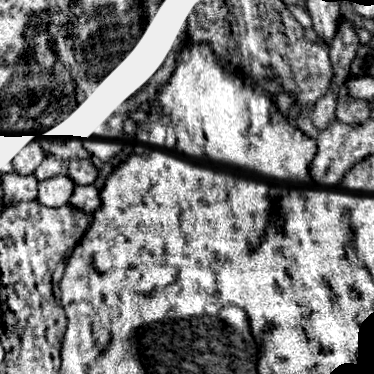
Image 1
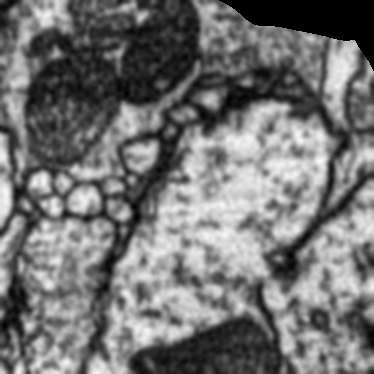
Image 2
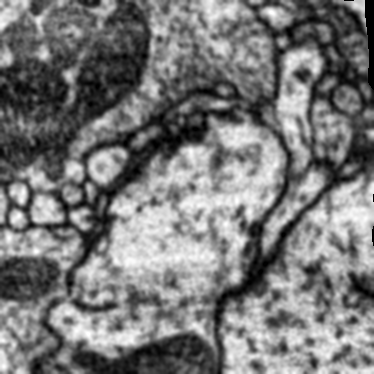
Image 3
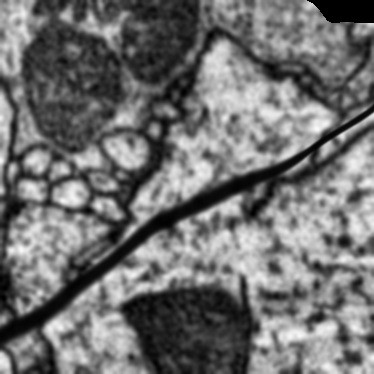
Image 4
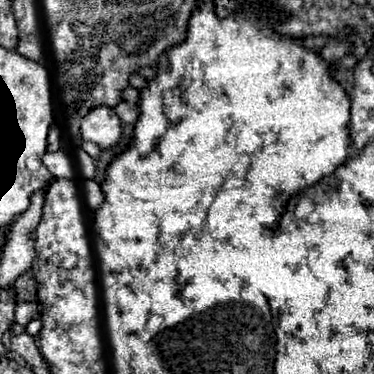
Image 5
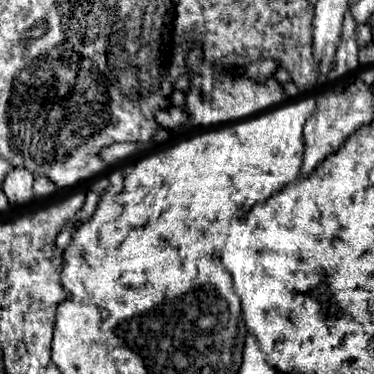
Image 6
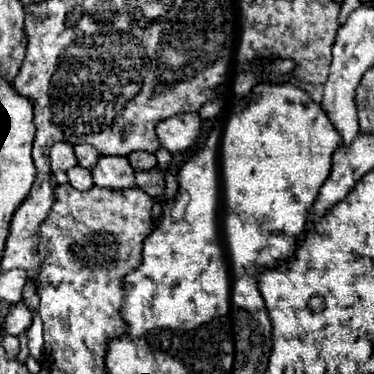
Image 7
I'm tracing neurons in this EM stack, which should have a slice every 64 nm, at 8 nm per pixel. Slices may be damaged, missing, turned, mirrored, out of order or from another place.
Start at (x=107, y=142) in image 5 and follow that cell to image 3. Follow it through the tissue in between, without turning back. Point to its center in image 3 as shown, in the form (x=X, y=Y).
(x=107, y=165)

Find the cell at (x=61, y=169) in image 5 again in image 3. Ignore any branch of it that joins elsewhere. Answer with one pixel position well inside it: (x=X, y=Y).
(x=19, y=219)

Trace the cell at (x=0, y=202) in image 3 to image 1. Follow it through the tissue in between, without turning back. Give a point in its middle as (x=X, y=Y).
(x=26, y=163)

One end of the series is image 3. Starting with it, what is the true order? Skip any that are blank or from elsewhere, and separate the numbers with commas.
3, 7, 2, 6, 4, 1, 5

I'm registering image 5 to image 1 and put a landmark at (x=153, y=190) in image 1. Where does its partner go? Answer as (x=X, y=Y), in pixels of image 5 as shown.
(x=163, y=187)

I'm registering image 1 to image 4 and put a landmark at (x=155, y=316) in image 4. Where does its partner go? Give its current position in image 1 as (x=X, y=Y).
(x=154, y=348)

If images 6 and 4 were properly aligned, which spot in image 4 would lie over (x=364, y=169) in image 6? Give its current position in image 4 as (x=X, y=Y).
(x=371, y=171)

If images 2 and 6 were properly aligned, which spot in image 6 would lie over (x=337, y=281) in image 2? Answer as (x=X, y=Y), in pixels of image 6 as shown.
(x=303, y=249)

